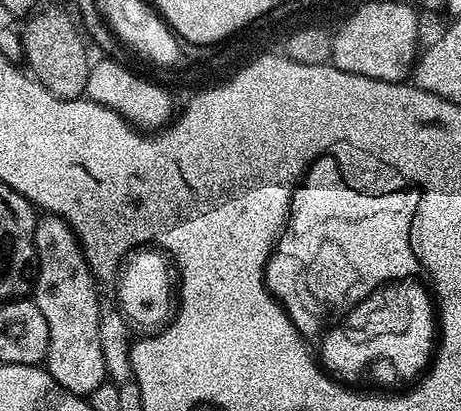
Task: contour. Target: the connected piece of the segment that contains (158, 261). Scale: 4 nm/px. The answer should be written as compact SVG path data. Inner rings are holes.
M167 243L134 247L115 268L113 278L119 282L119 311L132 328L140 327L144 336L171 331L181 321L185 302L183 263Z

